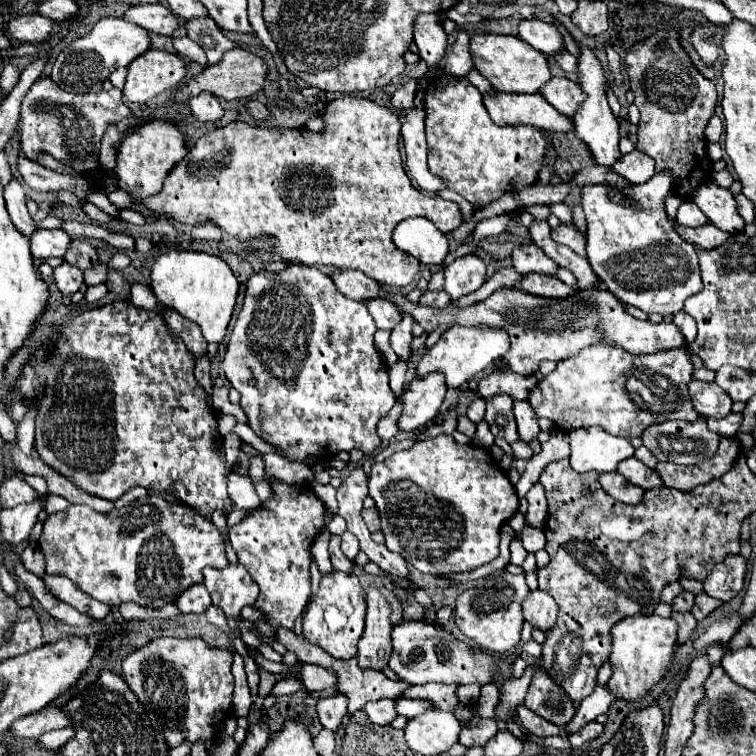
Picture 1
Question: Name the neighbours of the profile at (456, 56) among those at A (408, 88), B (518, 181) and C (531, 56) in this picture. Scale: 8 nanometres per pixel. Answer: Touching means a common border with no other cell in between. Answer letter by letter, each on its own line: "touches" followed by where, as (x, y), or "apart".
A: apart
B: touches (454, 75)
C: touches (471, 51)

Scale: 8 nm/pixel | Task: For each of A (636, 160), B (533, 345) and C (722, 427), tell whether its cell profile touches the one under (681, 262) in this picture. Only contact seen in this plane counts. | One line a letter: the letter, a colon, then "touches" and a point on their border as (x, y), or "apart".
A: touches (645, 181)
B: touches (613, 295)
C: apart

